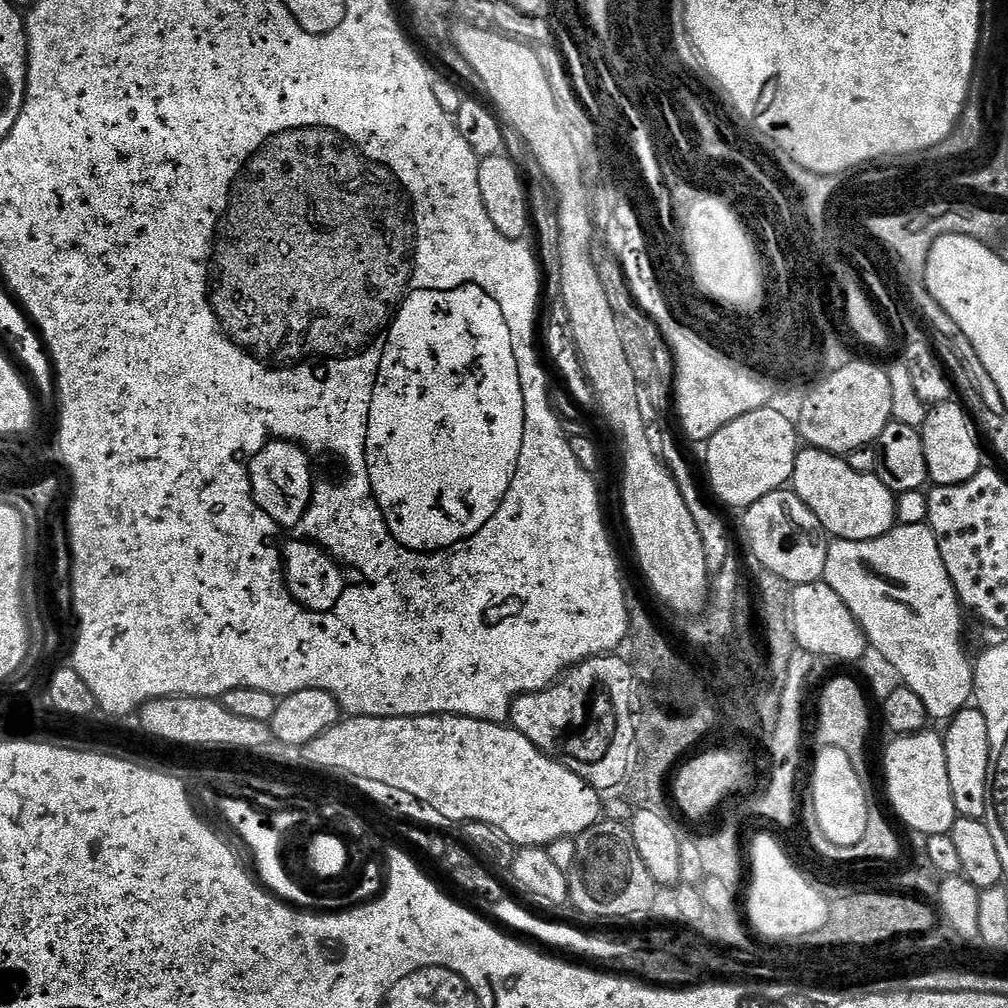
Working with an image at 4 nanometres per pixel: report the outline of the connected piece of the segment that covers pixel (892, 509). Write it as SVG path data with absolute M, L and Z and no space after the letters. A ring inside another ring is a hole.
M810 447L800 450L794 462L790 488L806 502L829 537L866 542L882 538L882 534L897 527L897 493L890 491L875 474L854 470L847 459L830 452Z

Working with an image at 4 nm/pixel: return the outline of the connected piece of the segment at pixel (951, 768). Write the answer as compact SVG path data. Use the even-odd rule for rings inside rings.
M969 706L952 717L947 728L948 732L943 733L946 774L950 774L950 794L954 794L957 817L983 820L988 809L988 771L990 770L990 738L986 730L986 718L982 718L979 708Z

